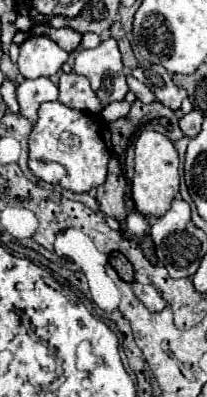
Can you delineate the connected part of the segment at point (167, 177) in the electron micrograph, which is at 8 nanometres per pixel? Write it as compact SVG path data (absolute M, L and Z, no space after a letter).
M145 130L139 134L135 142L135 176L131 182L131 196L135 202L135 208L143 216L163 216L179 192L179 156L173 146L173 142L153 130Z

